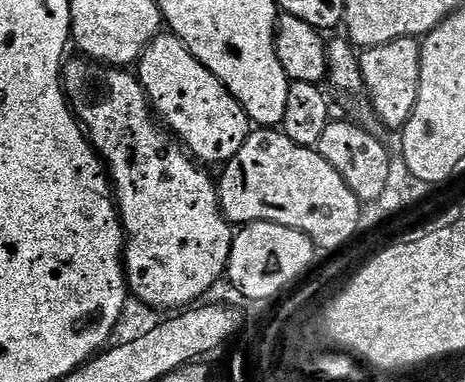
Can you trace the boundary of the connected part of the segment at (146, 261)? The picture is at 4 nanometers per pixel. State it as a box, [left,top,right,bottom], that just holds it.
[61,56,235,312]

